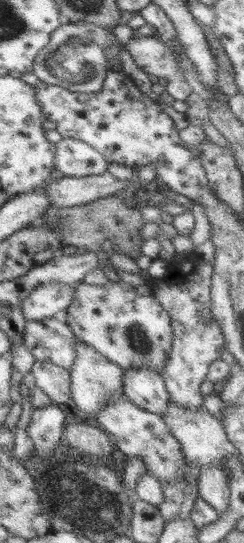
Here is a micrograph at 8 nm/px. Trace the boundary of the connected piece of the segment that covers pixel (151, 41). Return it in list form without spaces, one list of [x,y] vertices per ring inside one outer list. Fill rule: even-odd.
[[[123,21],[112,30],[136,64],[151,76],[152,79],[165,77],[165,90],[174,100],[183,100],[193,92],[179,72],[179,64],[175,62],[175,54],[155,36],[135,37],[136,30],[128,27]]]

